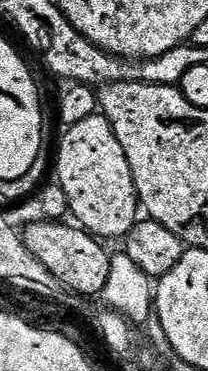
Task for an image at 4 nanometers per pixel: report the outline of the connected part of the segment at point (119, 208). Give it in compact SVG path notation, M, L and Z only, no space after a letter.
M94 115L67 128L56 153L55 180L66 193L71 220L97 239L127 237L137 223L136 209L138 213L141 204L134 187L134 175L130 175L130 163L126 163L126 151L122 151L114 127L110 127L103 115Z

